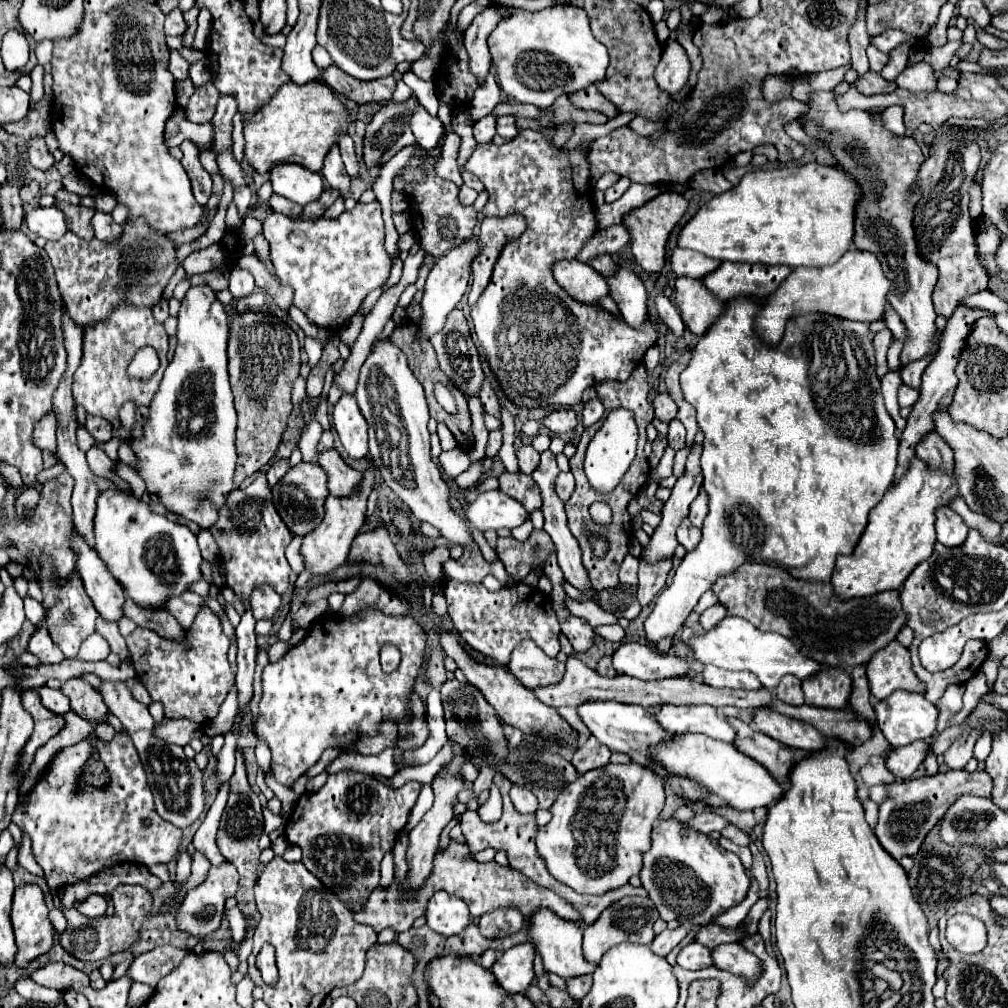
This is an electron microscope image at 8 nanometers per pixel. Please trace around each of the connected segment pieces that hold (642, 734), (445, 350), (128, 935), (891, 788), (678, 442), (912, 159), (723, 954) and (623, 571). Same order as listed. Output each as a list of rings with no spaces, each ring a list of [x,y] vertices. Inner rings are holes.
[[[588,701],[588,703],[582,703],[578,707],[578,713],[580,713],[582,721],[586,723],[586,727],[590,729],[590,733],[602,745],[606,745],[614,753],[626,753],[634,763],[644,765],[644,767],[652,769],[654,773],[658,773],[660,763],[652,757],[650,749],[654,745],[660,745],[662,741],[674,739],[674,735],[668,733],[666,729],[662,729],[662,725],[658,725],[658,721],[654,721],[646,713],[644,707],[628,705],[628,703],[618,703],[618,701]]]
[[[454,309],[448,319],[446,319],[446,325],[442,327],[442,331],[438,331],[430,343],[434,345],[436,349],[436,355],[438,355],[438,365],[440,369],[450,377],[450,381],[460,389],[464,391],[468,397],[470,395],[478,395],[480,391],[480,383],[484,379],[484,373],[482,373],[482,363],[480,363],[480,357],[478,357],[478,349],[476,345],[472,343],[472,337],[470,337],[470,327],[466,323],[466,317],[460,309]]]
[[[118,885],[112,891],[112,901],[114,901],[114,915],[112,917],[98,917],[98,919],[86,919],[82,925],[82,915],[72,909],[64,909],[60,903],[60,897],[56,891],[52,891],[54,907],[58,907],[68,921],[68,927],[64,933],[60,933],[60,945],[76,959],[80,961],[102,961],[108,959],[114,953],[126,951],[134,941],[138,941],[140,927],[150,915],[152,907],[152,897],[150,893],[140,887],[140,885]]]
[[[962,769],[962,771],[936,773],[932,777],[926,775],[920,779],[894,781],[886,785],[886,789],[888,789],[888,795],[878,805],[878,823],[874,827],[874,835],[878,843],[886,849],[886,853],[890,853],[890,857],[900,861],[902,857],[914,857],[914,853],[918,853],[928,831],[942,819],[942,813],[946,813],[946,807],[950,807],[958,797],[962,795],[990,797],[992,781],[986,771],[976,771],[970,775]]]
[[[678,419],[670,421],[670,429],[668,429],[667,442],[668,446],[672,447],[674,451],[686,447],[686,429]]]
[[[816,91],[810,97],[812,101],[808,105],[812,109],[802,119],[806,133],[830,147],[830,151],[838,159],[838,165],[852,173],[864,189],[864,199],[856,215],[854,247],[858,251],[874,253],[890,281],[890,291],[886,299],[900,315],[908,333],[900,359],[902,363],[908,363],[924,359],[928,355],[936,355],[936,313],[932,307],[932,291],[938,279],[938,269],[926,263],[916,253],[912,227],[912,207],[916,203],[916,195],[908,193],[910,185],[918,179],[918,169],[924,163],[924,153],[912,137],[898,137],[882,125],[870,121],[868,111],[852,109],[848,113],[840,113],[832,91]]]
[[[740,943],[718,945],[716,949],[712,949],[712,959],[718,969],[740,975],[750,987],[762,975],[762,961],[758,961],[758,957],[754,957],[754,953],[742,949]]]
[[[626,555],[622,567],[620,567],[620,583],[636,585],[638,583],[638,559],[632,555]]]

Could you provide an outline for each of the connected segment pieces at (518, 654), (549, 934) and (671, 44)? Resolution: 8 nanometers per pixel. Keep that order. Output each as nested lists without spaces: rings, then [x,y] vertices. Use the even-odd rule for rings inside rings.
[[[522,641],[512,651],[508,669],[528,689],[534,689],[538,685],[546,687],[562,681],[564,677],[564,663],[550,659],[546,653],[542,653],[542,649],[534,645],[534,641]]]
[[[540,909],[538,913],[534,913],[534,917],[530,917],[526,931],[532,943],[536,945],[536,949],[540,951],[544,959],[544,969],[548,973],[556,973],[564,979],[570,979],[570,977],[580,977],[580,975],[592,975],[594,969],[598,969],[596,963],[588,963],[582,957],[582,927],[580,925],[564,921],[558,915],[550,913],[548,909]]]
[[[668,39],[664,45],[662,59],[656,67],[656,81],[660,89],[674,95],[688,83],[688,75],[690,75],[690,61],[684,47],[676,39]]]

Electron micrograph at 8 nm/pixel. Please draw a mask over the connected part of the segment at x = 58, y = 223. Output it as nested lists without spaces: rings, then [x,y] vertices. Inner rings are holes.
[[[48,207],[48,209],[34,209],[30,213],[26,213],[24,217],[26,227],[34,233],[40,235],[44,239],[60,239],[66,231],[68,231],[68,223],[64,213],[58,207]]]

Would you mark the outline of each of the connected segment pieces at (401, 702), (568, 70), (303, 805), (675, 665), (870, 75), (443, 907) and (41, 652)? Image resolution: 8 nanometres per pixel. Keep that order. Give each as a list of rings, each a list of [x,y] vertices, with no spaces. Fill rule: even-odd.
[[[366,609],[366,611],[362,611],[360,617],[352,617],[352,619],[344,619],[344,621],[340,621],[336,615],[332,615],[332,617],[322,617],[322,619],[318,619],[316,623],[312,623],[312,627],[310,627],[310,631],[308,631],[308,637],[306,637],[298,647],[290,649],[280,661],[268,663],[268,665],[264,667],[264,671],[262,671],[262,699],[260,699],[260,703],[258,703],[258,715],[256,715],[256,721],[254,721],[252,731],[254,731],[254,735],[256,735],[260,741],[264,741],[264,743],[268,745],[268,749],[270,749],[270,753],[272,753],[272,763],[270,763],[270,767],[272,767],[274,779],[276,779],[280,785],[284,785],[284,787],[292,787],[292,785],[296,783],[296,779],[298,779],[300,775],[304,775],[304,773],[320,759],[320,755],[322,755],[322,751],[324,751],[326,747],[338,747],[338,749],[352,747],[352,745],[358,743],[358,739],[360,739],[362,735],[374,735],[376,729],[378,729],[382,723],[386,723],[386,721],[392,721],[392,723],[406,723],[406,721],[410,721],[410,715],[408,715],[408,695],[410,695],[410,691],[412,691],[412,687],[414,687],[414,679],[418,677],[418,673],[420,673],[422,665],[424,665],[426,647],[428,647],[428,645],[426,645],[426,633],[424,633],[424,629],[418,625],[416,619],[412,619],[412,617],[388,617],[388,615],[384,615],[384,613],[376,611],[376,609]],[[384,643],[396,645],[396,647],[400,649],[400,653],[402,653],[400,667],[398,667],[394,673],[384,673],[384,671],[380,669],[380,657],[378,657],[378,655],[380,655],[380,647],[382,647]]]
[[[556,5],[534,13],[524,9],[510,11],[512,15],[502,19],[488,37],[496,75],[508,97],[536,107],[550,107],[556,97],[602,81],[608,69],[608,51],[592,37],[584,9]]]
[[[338,771],[330,773],[326,785],[316,793],[302,793],[300,803],[296,803],[294,813],[286,821],[286,841],[290,845],[300,847],[302,851],[302,865],[326,885],[346,907],[350,907],[352,913],[358,913],[364,903],[368,901],[370,893],[378,887],[380,881],[380,861],[384,853],[388,853],[400,831],[404,829],[410,809],[414,807],[418,795],[420,795],[422,783],[410,781],[398,789],[382,785],[378,779],[374,779],[368,773],[358,771]]]
[[[622,643],[614,651],[612,661],[618,673],[646,681],[686,677],[690,673],[690,665],[684,657],[672,653],[658,653],[654,647],[644,643]]]
[[[868,71],[856,79],[856,89],[862,95],[878,95],[878,93],[892,93],[896,89],[896,83],[888,83],[880,77],[880,73]]]
[[[444,891],[434,893],[426,911],[428,927],[440,935],[458,935],[472,921],[466,903]]]
[[[44,627],[36,629],[36,633],[28,641],[26,651],[36,655],[40,663],[60,663],[64,659],[62,651],[52,643],[52,639]]]

